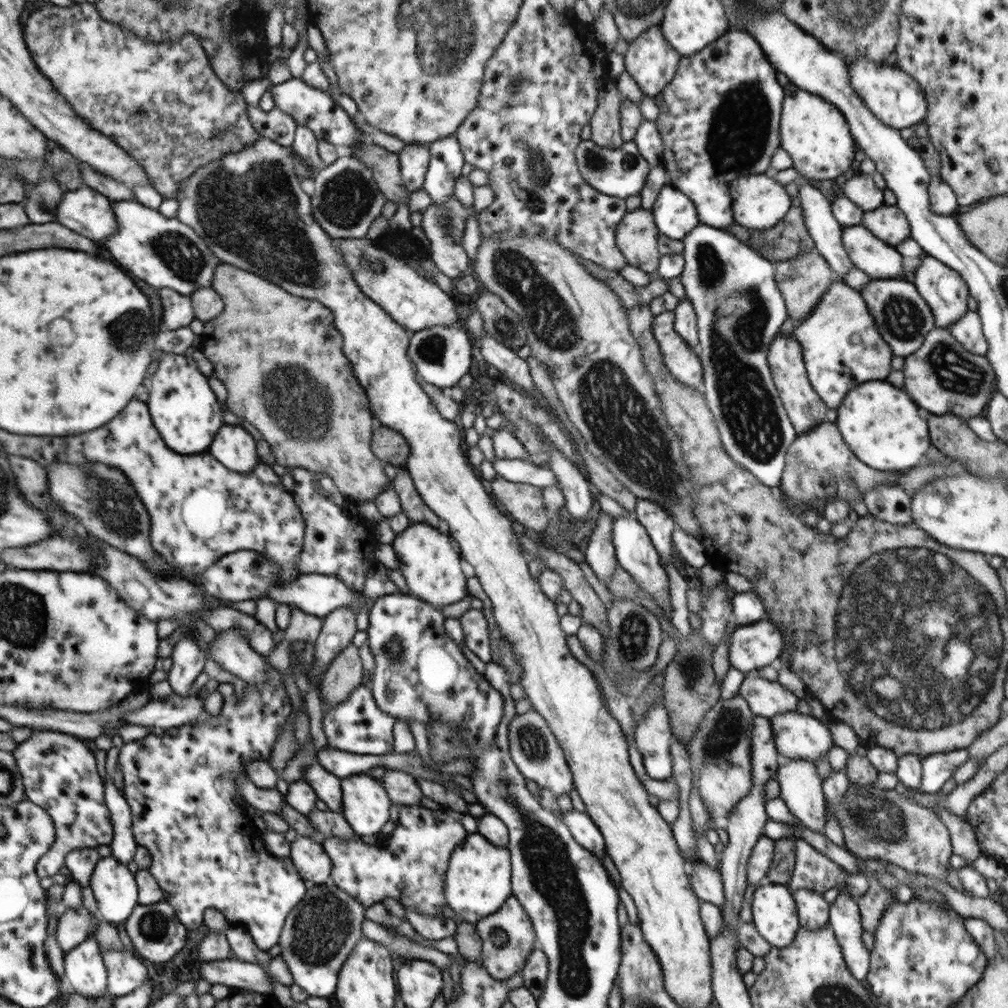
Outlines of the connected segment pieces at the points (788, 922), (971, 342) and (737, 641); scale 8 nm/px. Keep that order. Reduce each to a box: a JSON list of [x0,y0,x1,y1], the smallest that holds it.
[[751,885,799,948],[948,310,988,356],[729,618,783,674]]

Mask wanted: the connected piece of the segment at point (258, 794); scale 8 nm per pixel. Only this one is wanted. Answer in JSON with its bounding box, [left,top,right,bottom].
[237,776,287,814]

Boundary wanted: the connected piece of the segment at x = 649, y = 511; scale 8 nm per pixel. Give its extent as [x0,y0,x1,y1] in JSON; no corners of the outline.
[633,498,676,564]

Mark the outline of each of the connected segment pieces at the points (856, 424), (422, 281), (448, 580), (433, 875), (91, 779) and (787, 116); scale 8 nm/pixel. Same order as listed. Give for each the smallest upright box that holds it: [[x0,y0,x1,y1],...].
[[835,380,930,470],[333,237,463,334],[391,523,468,608],[322,805,468,915],[14,730,114,879],[780,83,858,180]]

